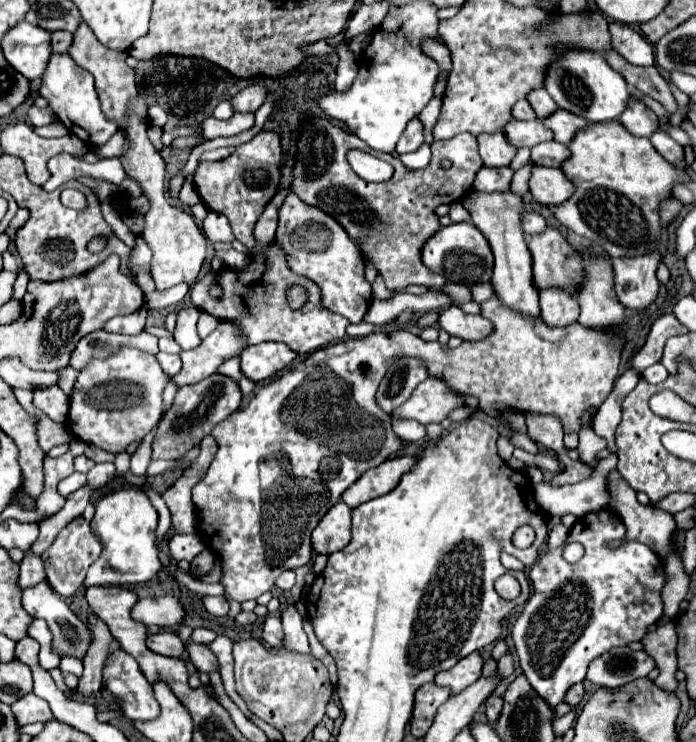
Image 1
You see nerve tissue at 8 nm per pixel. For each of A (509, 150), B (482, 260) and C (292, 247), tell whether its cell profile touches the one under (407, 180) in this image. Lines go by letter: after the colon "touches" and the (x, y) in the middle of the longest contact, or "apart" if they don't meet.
A: touches (478, 150)
B: touches (423, 261)
C: touches (336, 221)

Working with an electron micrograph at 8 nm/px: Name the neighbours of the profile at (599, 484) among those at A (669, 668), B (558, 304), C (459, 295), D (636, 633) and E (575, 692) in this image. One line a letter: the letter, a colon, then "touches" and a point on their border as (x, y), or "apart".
A: apart
B: apart
C: apart
D: touches (592, 512)
E: apart

